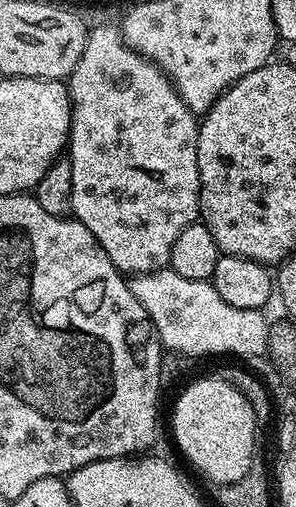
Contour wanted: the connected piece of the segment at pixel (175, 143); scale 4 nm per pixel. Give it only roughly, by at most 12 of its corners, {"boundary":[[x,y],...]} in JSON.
{"boundary":[[114,24],[68,79],[70,214],[123,275],[199,221],[199,119]]}

